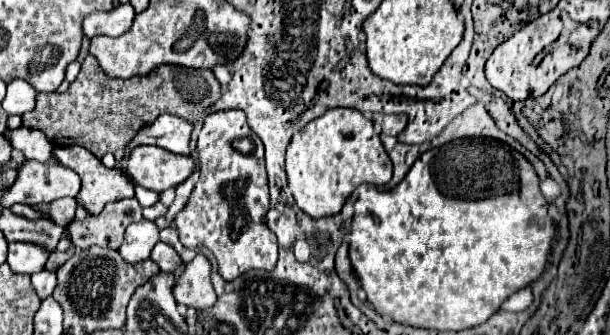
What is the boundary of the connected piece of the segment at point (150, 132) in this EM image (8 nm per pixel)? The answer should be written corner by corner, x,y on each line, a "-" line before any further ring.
162,114
156,122
144,126
138,136
128,144
126,154
119,164
124,168
130,154
130,150
140,144
156,144
172,154
180,156
190,156
190,136
192,136
192,124
184,118
172,116
172,114

